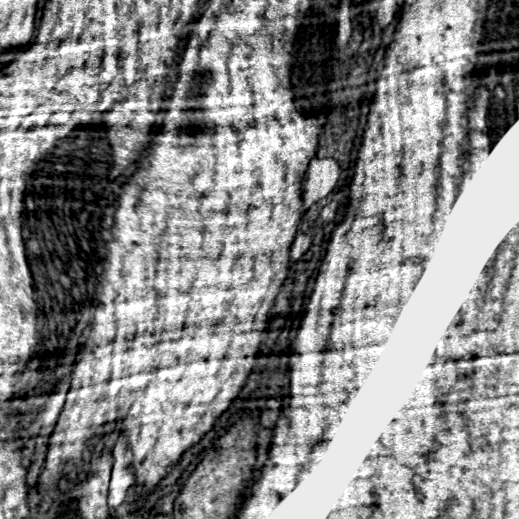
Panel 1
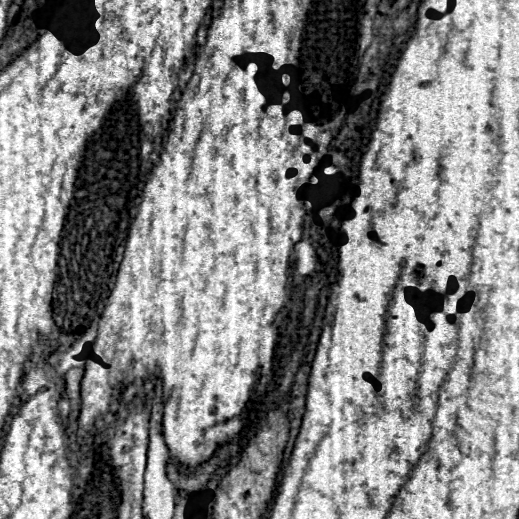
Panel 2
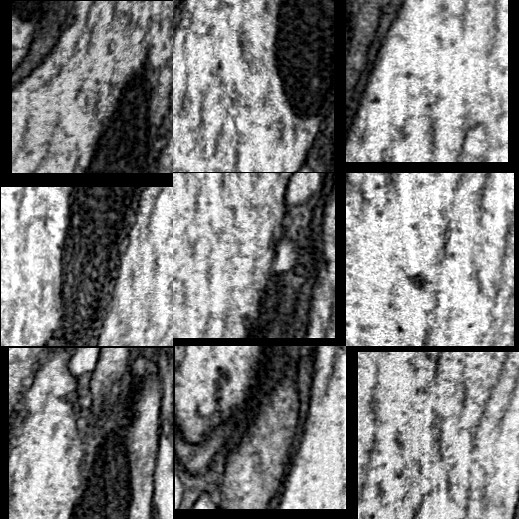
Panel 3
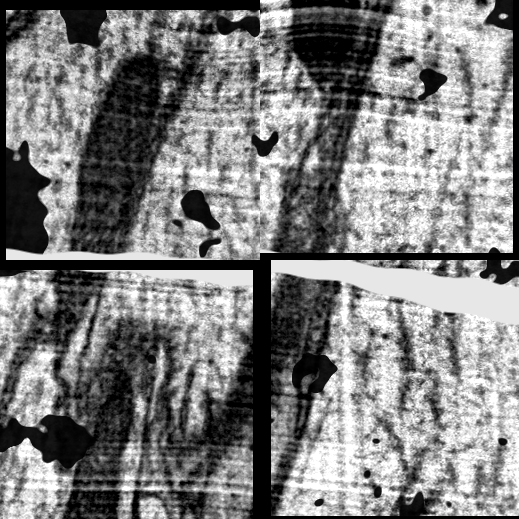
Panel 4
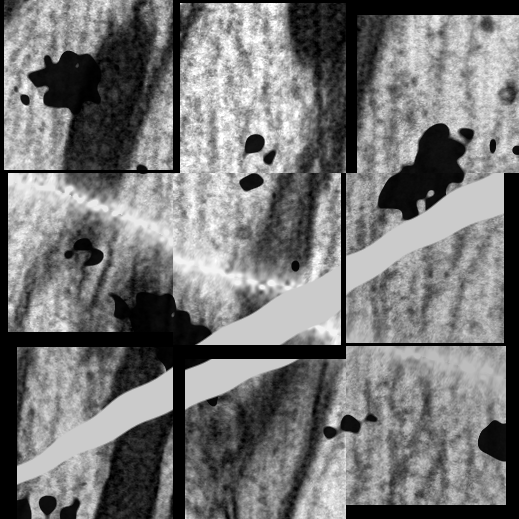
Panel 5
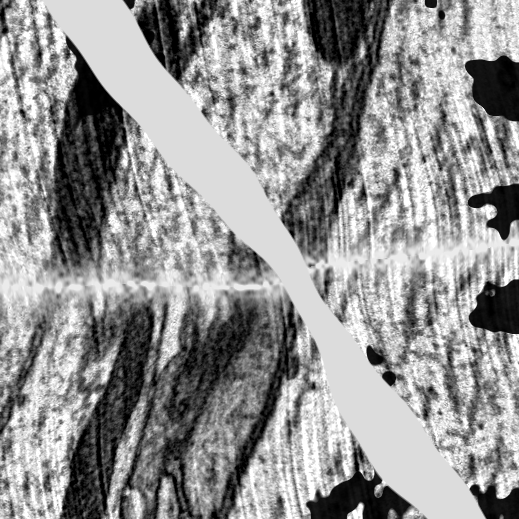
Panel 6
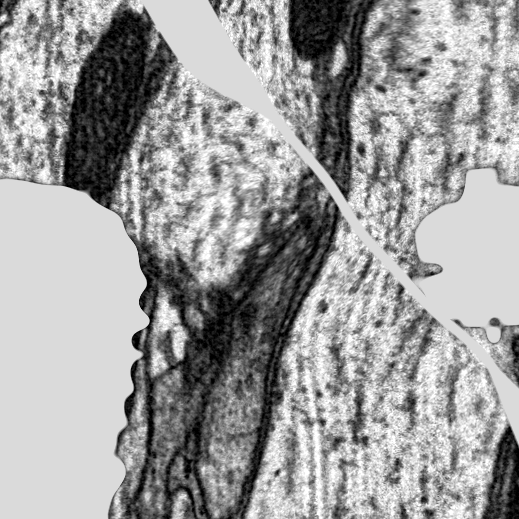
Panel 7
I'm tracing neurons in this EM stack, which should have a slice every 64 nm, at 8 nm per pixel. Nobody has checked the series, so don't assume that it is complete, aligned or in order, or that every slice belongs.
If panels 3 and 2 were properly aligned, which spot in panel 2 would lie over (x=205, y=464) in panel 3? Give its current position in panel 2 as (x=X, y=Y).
(x=198, y=474)

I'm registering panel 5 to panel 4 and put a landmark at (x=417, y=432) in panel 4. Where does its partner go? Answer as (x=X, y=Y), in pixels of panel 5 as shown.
(x=408, y=423)

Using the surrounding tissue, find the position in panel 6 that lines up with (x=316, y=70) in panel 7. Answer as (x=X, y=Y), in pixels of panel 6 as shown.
(x=338, y=61)

